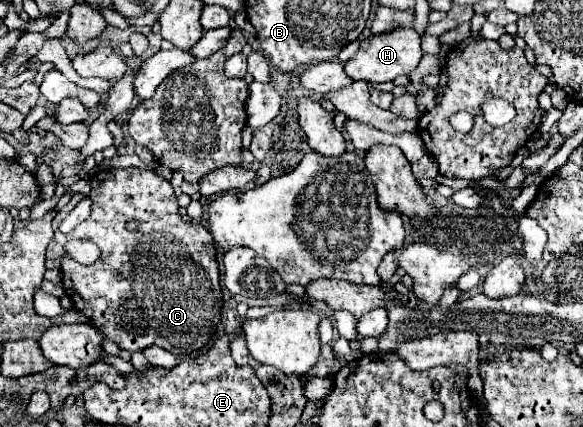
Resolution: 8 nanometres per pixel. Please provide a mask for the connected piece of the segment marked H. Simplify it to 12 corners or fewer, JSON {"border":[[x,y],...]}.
{"border":[[410,27],[360,41],[344,63],[370,83],[410,75],[422,57]]}

